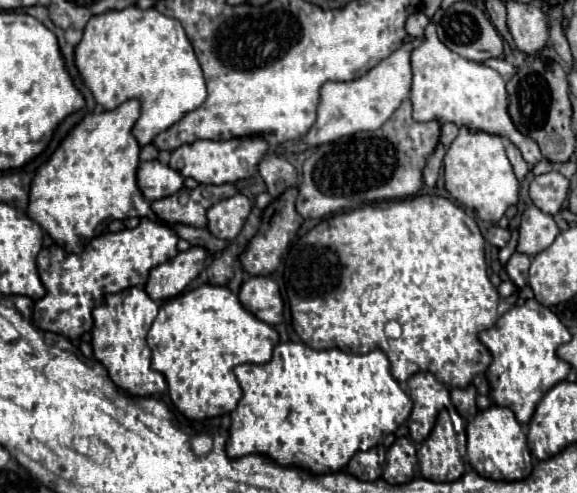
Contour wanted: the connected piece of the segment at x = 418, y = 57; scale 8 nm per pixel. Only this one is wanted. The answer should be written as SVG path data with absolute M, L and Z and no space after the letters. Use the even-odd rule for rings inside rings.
M429 22L425 28L427 40L417 46L411 52L411 66L413 66L413 86L411 86L411 102L413 102L413 118L417 122L429 122L437 120L439 124L453 122L459 128L465 126L471 132L485 132L485 134L497 134L507 138L511 144L519 148L527 164L537 164L543 156L537 146L537 142L525 134L521 134L511 116L509 116L509 92L507 82L499 72L493 68L471 62L461 58L459 54L453 54L443 42L439 42L435 34L437 24Z

